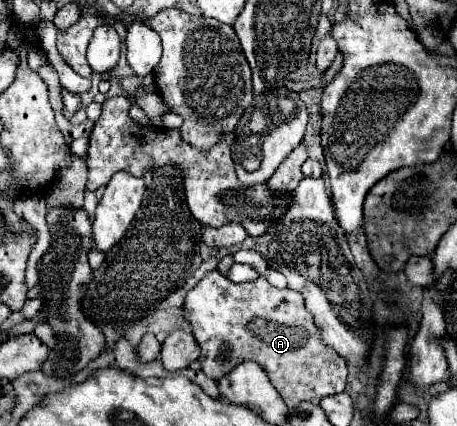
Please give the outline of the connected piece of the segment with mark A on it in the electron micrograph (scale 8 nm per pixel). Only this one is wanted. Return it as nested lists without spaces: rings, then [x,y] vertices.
[[[211,271],[185,295],[183,309],[185,319],[191,325],[193,337],[199,341],[199,363],[207,377],[217,381],[219,377],[229,373],[237,363],[257,361],[267,371],[271,383],[275,385],[289,409],[293,409],[301,401],[311,401],[319,405],[323,397],[345,391],[347,363],[335,351],[327,349],[323,341],[319,341],[319,329],[315,329],[315,323],[311,321],[311,315],[305,311],[299,293],[293,293],[287,287],[275,289],[267,283],[265,277],[259,277],[249,283],[233,283],[219,271]]]

